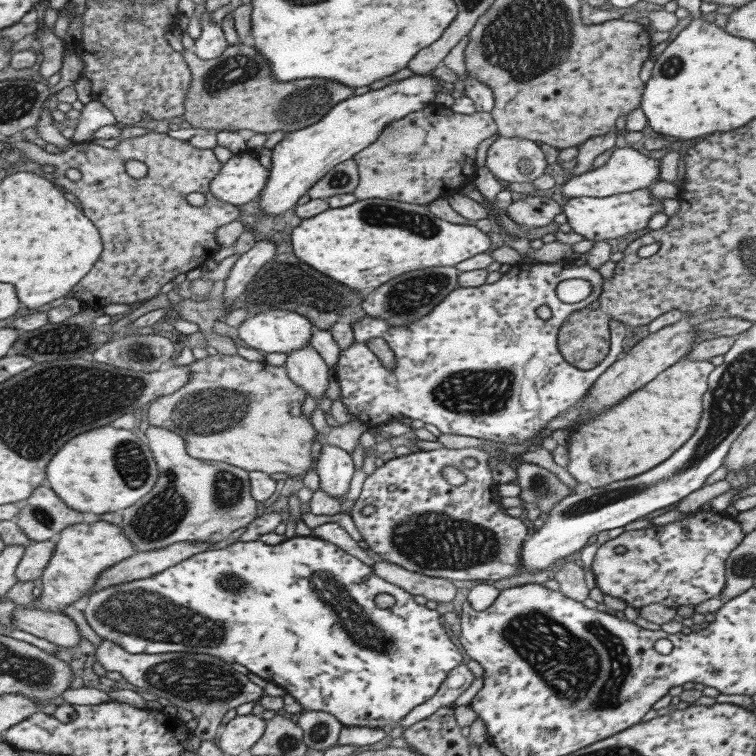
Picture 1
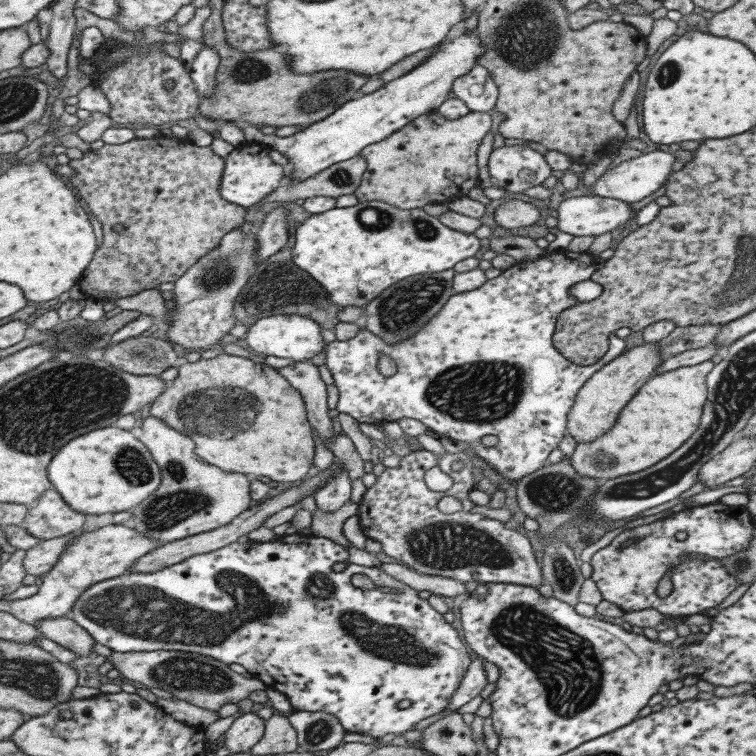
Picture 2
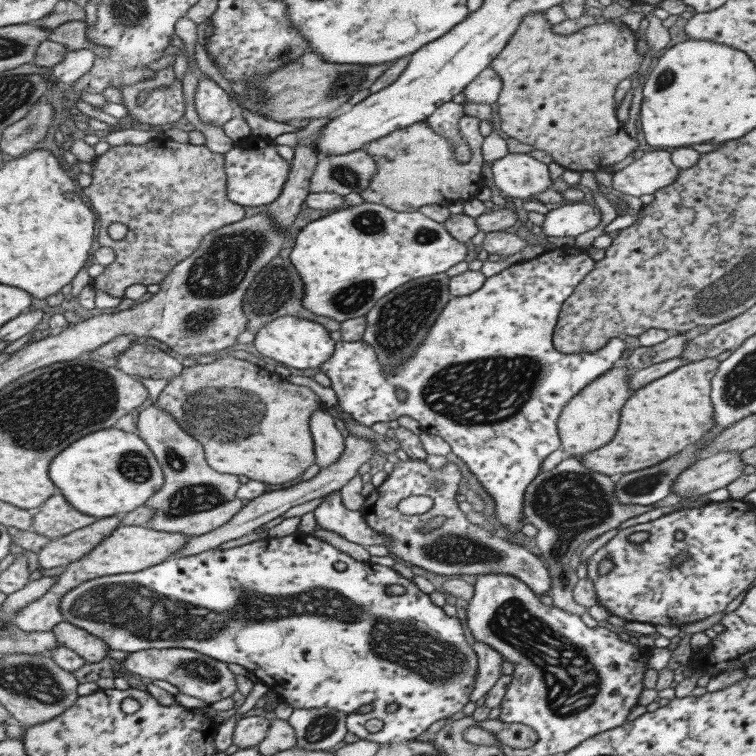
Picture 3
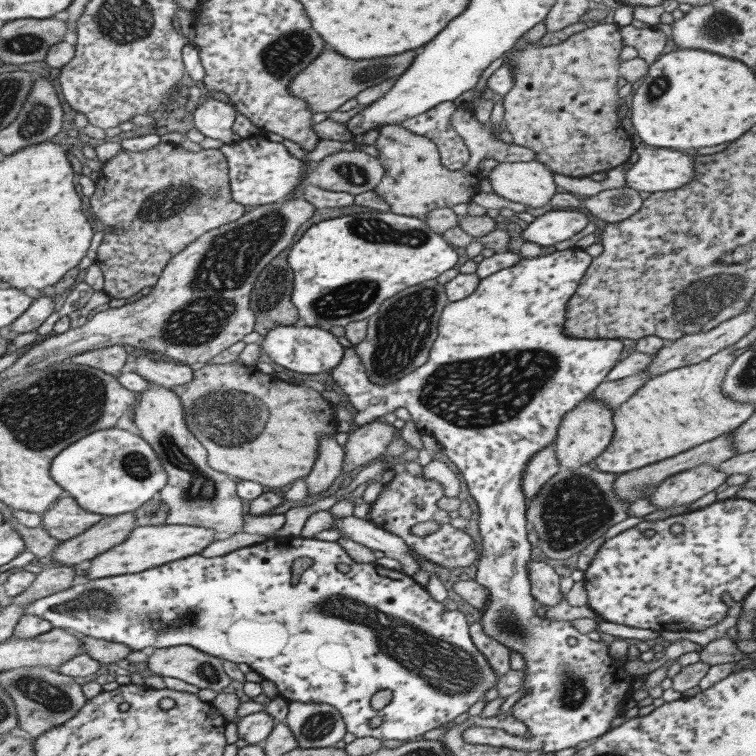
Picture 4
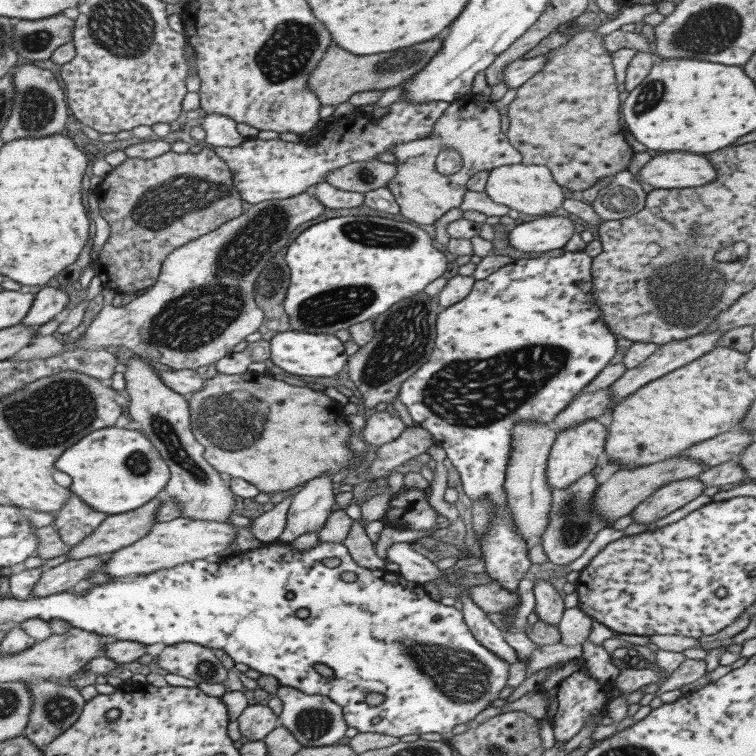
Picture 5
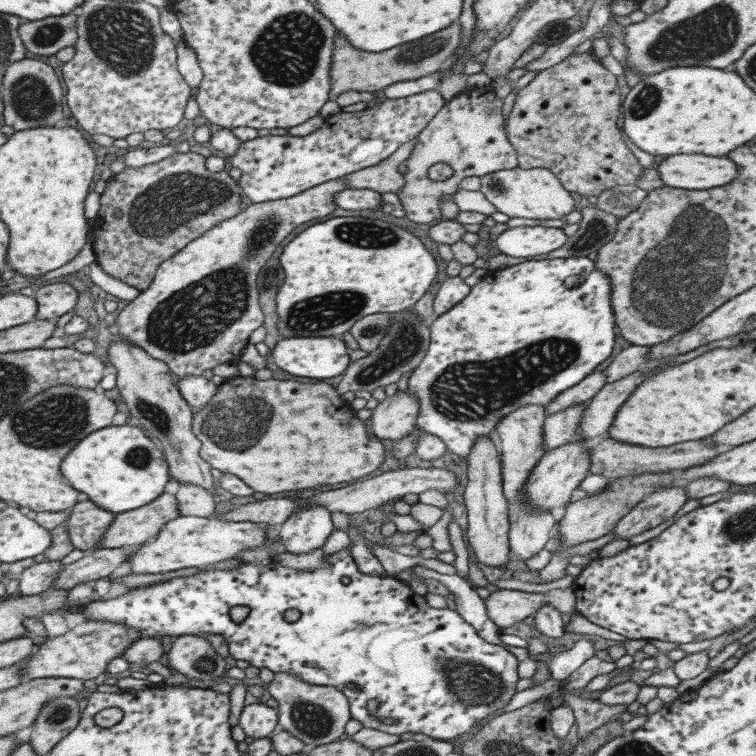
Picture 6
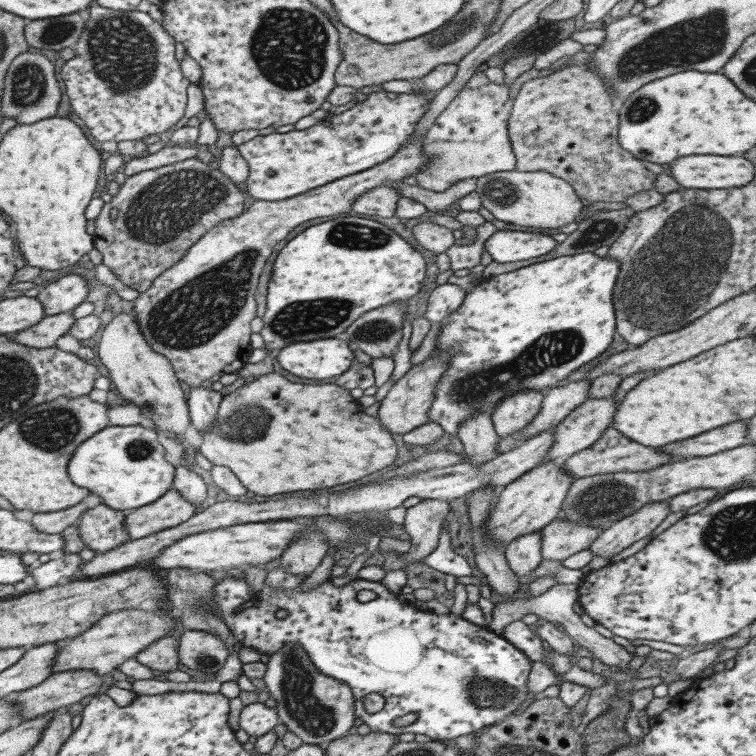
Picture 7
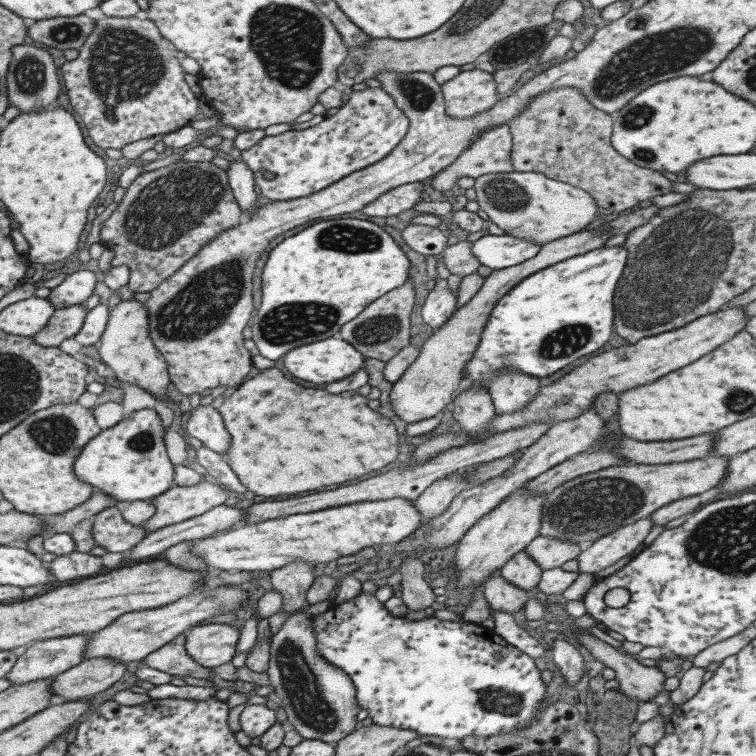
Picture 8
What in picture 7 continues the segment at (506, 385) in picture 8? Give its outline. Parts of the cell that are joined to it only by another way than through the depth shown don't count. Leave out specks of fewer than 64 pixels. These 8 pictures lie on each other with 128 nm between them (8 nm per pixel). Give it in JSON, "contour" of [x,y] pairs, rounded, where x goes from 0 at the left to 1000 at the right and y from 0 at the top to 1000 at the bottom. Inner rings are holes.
{"contour":[[[687,516],[652,540],[649,562],[659,581],[679,578],[692,570],[708,553],[716,540],[718,519],[713,516]]]}

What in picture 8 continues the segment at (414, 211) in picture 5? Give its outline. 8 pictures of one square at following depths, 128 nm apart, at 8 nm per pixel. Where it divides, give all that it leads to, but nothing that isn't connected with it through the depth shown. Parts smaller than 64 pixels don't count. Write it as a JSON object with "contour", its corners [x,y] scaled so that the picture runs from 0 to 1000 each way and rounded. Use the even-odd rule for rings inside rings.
{"contour":[[[615,89],[582,114],[589,151],[594,156],[618,156],[647,146],[665,127],[656,122],[651,98]],[[672,163],[652,165],[649,171],[639,173],[634,181],[628,181],[628,184],[623,187],[623,192],[615,194],[599,216],[570,233],[567,246],[570,246],[571,251],[586,254],[594,251],[598,245],[602,243],[603,238],[606,235],[612,235],[612,233],[630,237],[632,233],[639,233],[640,230],[676,228],[679,226],[679,221],[676,220],[675,201],[676,179]]]}

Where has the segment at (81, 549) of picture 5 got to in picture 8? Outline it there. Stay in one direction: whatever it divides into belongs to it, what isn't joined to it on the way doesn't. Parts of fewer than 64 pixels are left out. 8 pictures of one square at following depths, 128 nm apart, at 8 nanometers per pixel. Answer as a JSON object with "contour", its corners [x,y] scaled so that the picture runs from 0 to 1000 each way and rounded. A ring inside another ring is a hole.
{"contour":[[[266,632],[253,643],[228,643],[202,659],[202,681],[188,690],[192,705],[263,683],[274,675],[303,664],[307,652],[278,632]]]}

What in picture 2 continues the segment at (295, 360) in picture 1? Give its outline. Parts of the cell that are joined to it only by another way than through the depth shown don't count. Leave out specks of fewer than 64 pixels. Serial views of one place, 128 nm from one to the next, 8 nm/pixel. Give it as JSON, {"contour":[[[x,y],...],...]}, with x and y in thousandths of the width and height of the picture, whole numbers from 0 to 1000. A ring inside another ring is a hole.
{"contour":[[[401,476],[364,489],[398,521],[407,561],[426,581],[427,589],[433,590],[431,582],[437,582],[442,573],[430,534],[431,509],[422,497],[419,484],[411,481],[410,476]]]}

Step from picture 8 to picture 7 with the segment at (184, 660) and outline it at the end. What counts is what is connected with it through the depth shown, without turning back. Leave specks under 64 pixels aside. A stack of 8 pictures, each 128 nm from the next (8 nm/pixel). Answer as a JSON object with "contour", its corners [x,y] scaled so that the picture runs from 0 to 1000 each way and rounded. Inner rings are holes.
{"contour":[[[218,840],[192,853],[177,870],[184,878],[213,889],[234,886],[237,877],[237,844]]]}

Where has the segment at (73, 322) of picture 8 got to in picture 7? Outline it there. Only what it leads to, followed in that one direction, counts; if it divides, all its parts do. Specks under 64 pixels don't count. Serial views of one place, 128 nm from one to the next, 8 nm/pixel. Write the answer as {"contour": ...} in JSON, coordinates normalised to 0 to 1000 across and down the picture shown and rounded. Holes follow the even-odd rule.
{"contour":[[[94,411],[83,413],[71,418],[58,418],[48,429],[20,439],[19,442],[9,442],[15,452],[20,455],[30,455],[44,460],[65,460],[70,459],[73,450],[81,444],[86,444],[89,437],[98,426]]]}

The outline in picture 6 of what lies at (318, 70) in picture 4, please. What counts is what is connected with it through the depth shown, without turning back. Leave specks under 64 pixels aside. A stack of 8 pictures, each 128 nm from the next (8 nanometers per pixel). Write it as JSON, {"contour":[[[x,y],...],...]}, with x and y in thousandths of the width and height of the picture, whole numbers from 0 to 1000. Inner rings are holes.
{"contour":[[[594,32],[591,37],[562,48],[560,53],[546,53],[541,58],[530,58],[528,63],[507,66],[507,69],[475,69],[464,58],[456,58],[452,45],[443,50],[440,67],[438,67],[438,90],[435,93],[435,131],[460,120],[495,123],[504,120],[522,108],[533,106],[549,106],[577,93],[582,93],[591,85],[607,61],[610,50],[610,34]]]}

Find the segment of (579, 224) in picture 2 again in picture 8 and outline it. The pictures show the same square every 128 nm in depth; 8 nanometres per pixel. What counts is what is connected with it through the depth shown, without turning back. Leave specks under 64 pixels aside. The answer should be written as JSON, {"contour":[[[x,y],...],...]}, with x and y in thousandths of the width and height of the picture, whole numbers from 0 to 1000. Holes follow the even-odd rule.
{"contour":[[[639,311],[623,323],[623,335],[631,340],[634,351],[646,352],[652,358],[687,349],[705,341],[716,323],[676,311]]]}

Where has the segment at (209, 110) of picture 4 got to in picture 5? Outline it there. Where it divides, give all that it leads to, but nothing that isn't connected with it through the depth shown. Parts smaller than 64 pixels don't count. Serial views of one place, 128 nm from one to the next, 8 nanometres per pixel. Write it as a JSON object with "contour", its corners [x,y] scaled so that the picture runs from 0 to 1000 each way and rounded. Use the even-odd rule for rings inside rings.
{"contour":[[[274,149],[263,167],[271,175],[270,188],[280,194],[307,194],[324,185],[313,173],[311,160],[298,152]]]}

